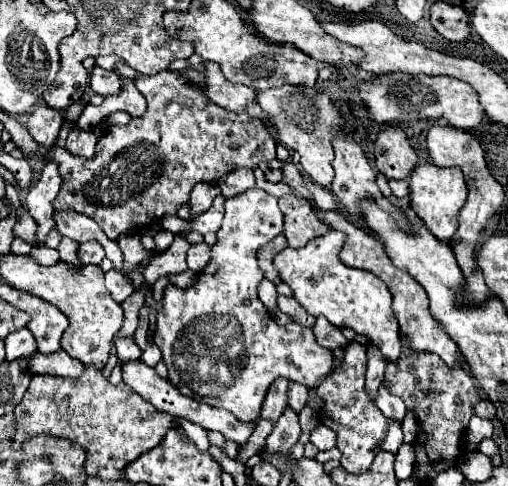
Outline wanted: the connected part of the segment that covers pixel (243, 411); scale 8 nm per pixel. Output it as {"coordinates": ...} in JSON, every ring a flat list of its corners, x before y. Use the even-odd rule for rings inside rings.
{"coordinates":[[258,186,228,198,224,224,216,234,216,244,210,248,210,262,197,274,192,288,164,290,164,308,156,318,154,342,168,366,168,380,184,396,230,410,244,422,258,420,268,386,276,378,282,376,290,382,316,386,320,372,328,374,334,364,332,352,316,342,314,332,300,328,296,322,288,322,286,326,274,322,274,334,268,344,260,340,264,338,260,332,262,318,270,318,270,314,256,294,264,278,256,264,256,250,282,234,282,218,278,200],[240,356,244,356,244,368,240,368]]}

